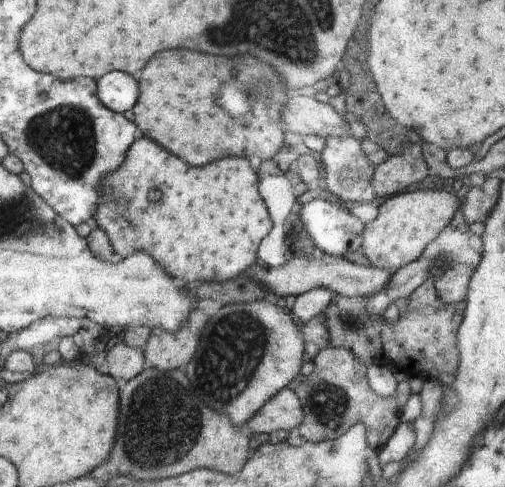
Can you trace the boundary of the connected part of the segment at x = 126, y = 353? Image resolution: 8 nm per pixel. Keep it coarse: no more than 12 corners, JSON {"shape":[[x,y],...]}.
{"shape":[[125,343],[108,351],[108,373],[128,382],[142,372],[144,355]]}

